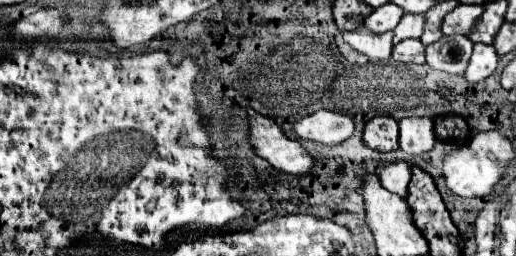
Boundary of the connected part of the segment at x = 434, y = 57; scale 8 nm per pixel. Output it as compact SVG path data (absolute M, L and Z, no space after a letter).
M445 35L437 43L425 49L427 65L445 73L463 75L469 63L469 55L473 49L473 41L465 35Z

